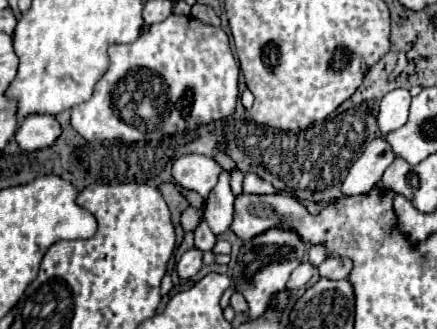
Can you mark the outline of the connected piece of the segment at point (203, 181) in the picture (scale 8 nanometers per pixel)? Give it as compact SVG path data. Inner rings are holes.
M182 155L180 159L174 161L172 175L174 175L176 183L180 183L182 187L198 191L206 199L218 181L220 169L222 167L212 157Z

